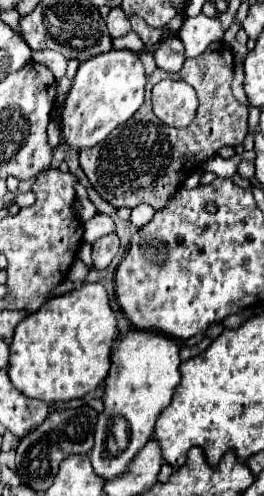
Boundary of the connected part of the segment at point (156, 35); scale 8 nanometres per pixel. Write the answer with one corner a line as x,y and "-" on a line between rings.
131,16
131,26
133,26
133,32
139,34
139,38
143,40
143,44
147,48
157,46
165,38
163,28
147,28
147,24
143,24
143,20
139,20
139,16

